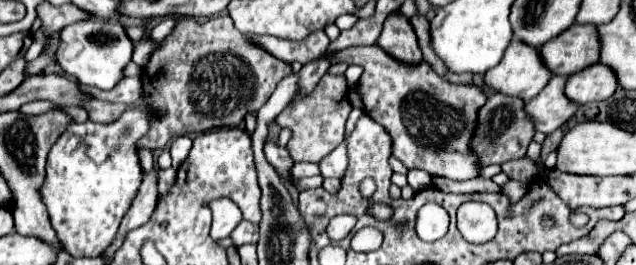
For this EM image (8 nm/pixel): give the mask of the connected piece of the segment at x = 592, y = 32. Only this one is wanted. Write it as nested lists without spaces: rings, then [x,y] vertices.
[[[574,23],[540,47],[546,67],[554,75],[572,75],[600,61],[600,33],[596,25]]]

